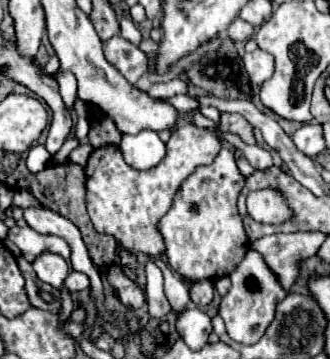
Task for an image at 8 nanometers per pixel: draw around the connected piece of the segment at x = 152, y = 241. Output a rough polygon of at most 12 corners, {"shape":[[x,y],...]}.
{"shape":[[251,124],[177,126],[149,170],[117,146],[85,166],[87,212],[99,234],[133,252],[165,254],[159,220],[221,132],[255,144]]}

